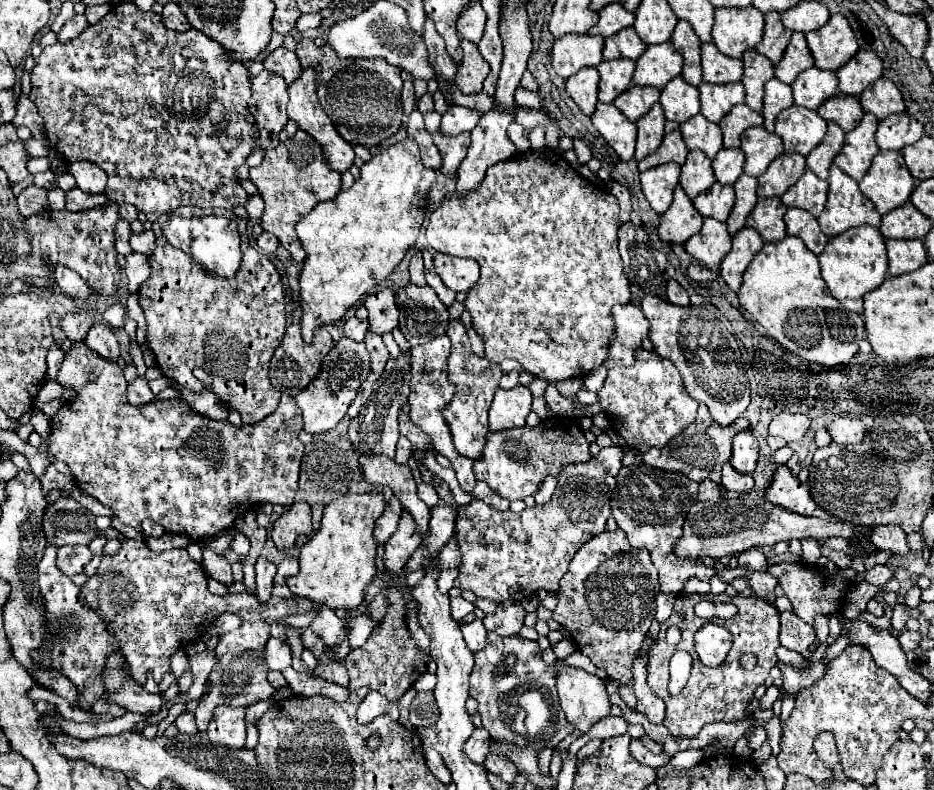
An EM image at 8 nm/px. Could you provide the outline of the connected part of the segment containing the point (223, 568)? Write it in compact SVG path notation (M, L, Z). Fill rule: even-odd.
M202 550L202 554L204 554L202 568L204 568L206 576L216 578L224 586L230 586L234 580L232 580L232 570L230 570L230 564L226 562L226 558L222 558L220 554L214 554L212 550Z

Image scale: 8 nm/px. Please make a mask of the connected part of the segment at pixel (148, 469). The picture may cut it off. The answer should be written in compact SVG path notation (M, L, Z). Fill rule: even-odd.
M82 342L72 344L72 350L64 356L62 368L58 372L58 382L62 382L64 386L74 388L78 392L78 398L72 400L72 402L66 402L56 412L56 416L50 420L50 428L52 428L52 432L50 432L50 450L56 456L56 460L62 460L62 462L66 462L70 466L70 470L74 474L74 480L80 486L80 490L90 494L92 498L96 498L104 506L112 508L116 512L116 516L124 524L140 530L142 520L150 518L150 520L160 524L170 534L184 534L192 542L204 542L204 538L212 538L218 532L222 532L224 528L228 528L238 518L240 512L252 508L254 504L270 502L270 504L290 506L294 502L294 494L296 494L296 488L298 488L300 458L304 454L304 444L298 440L298 434L302 430L302 414L298 412L298 406L294 404L294 398L282 396L278 408L268 418L264 418L258 424L250 424L250 426L242 426L242 428L236 428L230 422L216 422L216 420L210 420L206 416L200 416L194 410L190 410L190 406L184 400L180 400L180 398L178 400L156 400L156 402L150 402L150 404L144 404L144 406L136 408L136 406L130 406L128 400L126 400L126 380L124 380L124 374L120 370L120 366L118 364L110 364L108 360L102 360L100 356L94 356L94 352L90 352L90 348L86 348L86 344L82 344ZM90 372L96 374L96 382L86 382Z

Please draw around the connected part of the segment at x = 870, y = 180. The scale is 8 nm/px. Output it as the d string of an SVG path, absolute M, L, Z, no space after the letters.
M878 152L870 170L860 180L860 190L874 202L880 214L886 214L910 200L916 180L908 172L900 152Z

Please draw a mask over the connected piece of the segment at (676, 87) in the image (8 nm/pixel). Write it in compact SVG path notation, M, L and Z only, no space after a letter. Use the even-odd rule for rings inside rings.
M678 76L662 88L660 104L668 120L682 124L700 112L700 92L696 86L690 86L682 76Z

